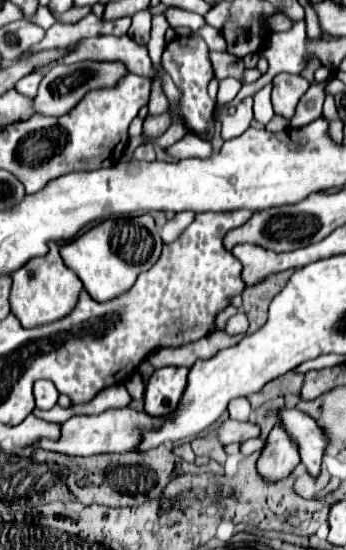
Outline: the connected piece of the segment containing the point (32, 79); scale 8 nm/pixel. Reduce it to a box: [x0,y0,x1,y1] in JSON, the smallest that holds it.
[16,70,42,96]

